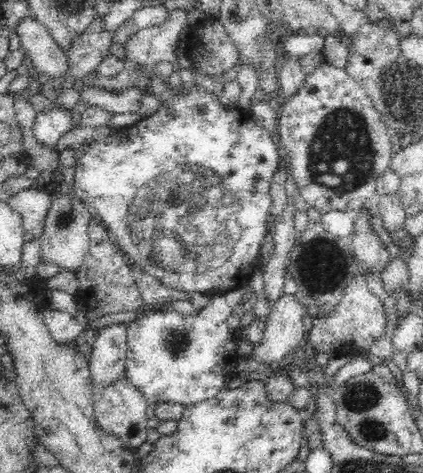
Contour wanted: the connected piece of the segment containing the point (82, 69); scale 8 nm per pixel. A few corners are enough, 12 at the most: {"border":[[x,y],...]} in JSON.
{"border":[[102,18],[73,39],[68,80],[97,70],[111,55],[113,31]]}

